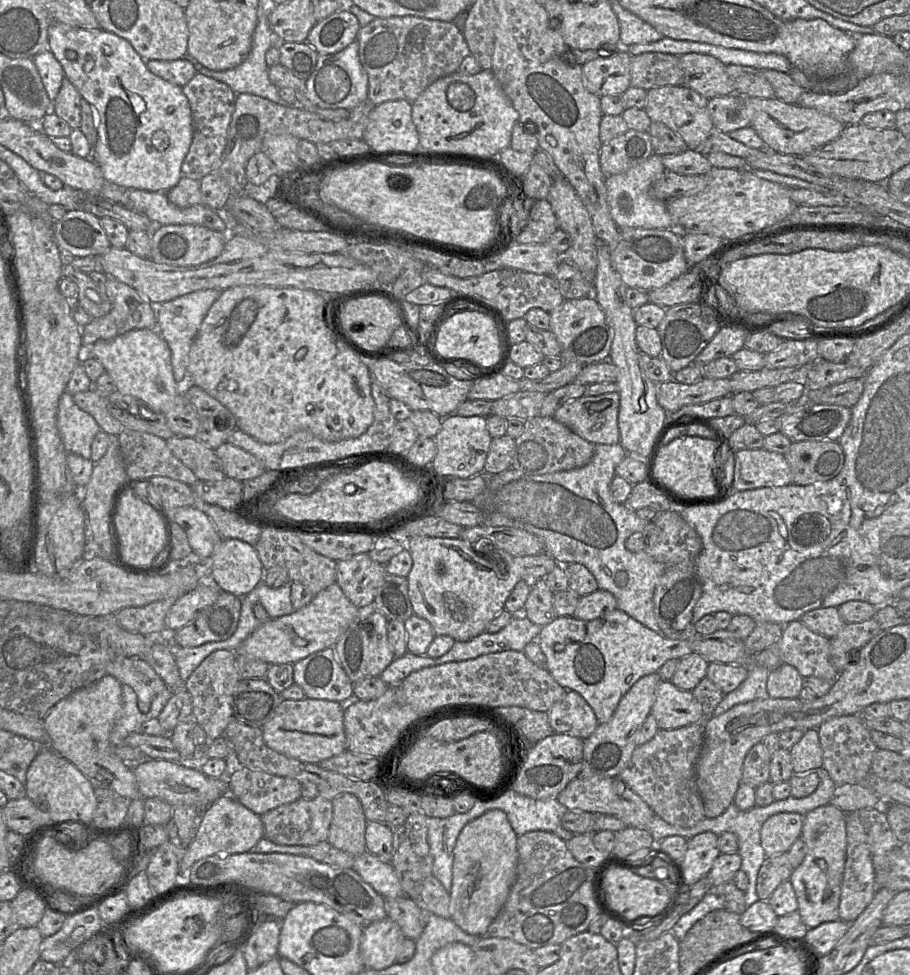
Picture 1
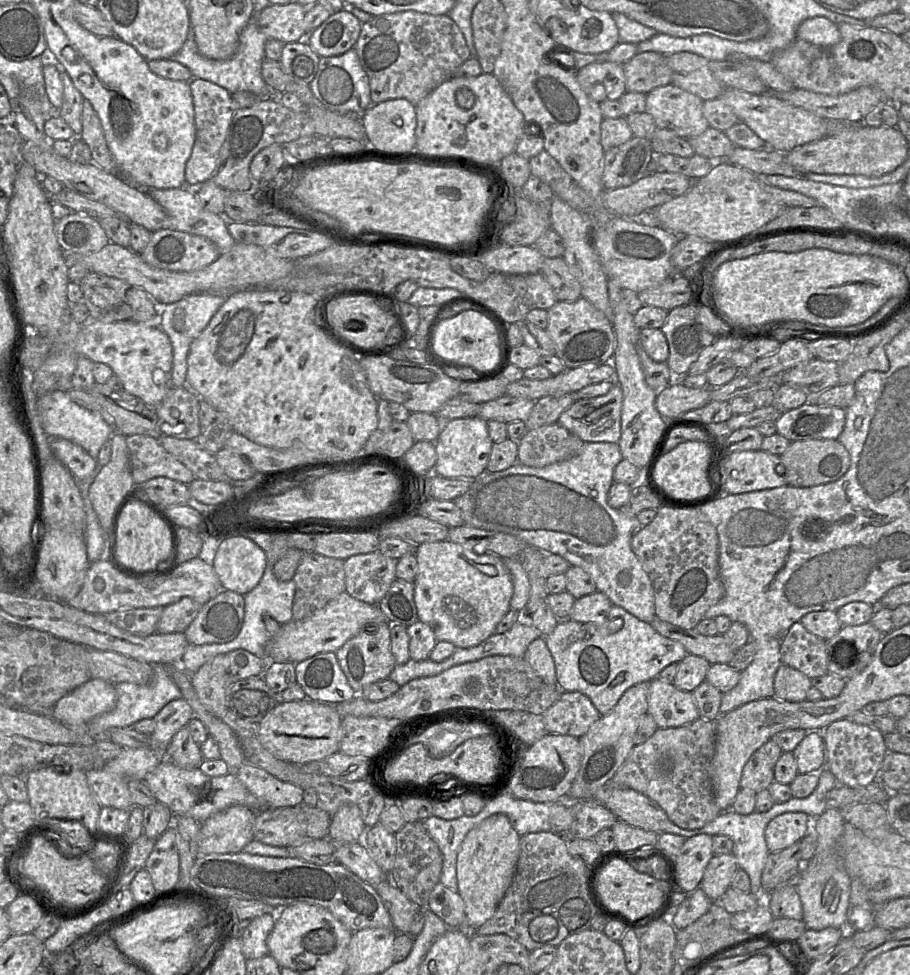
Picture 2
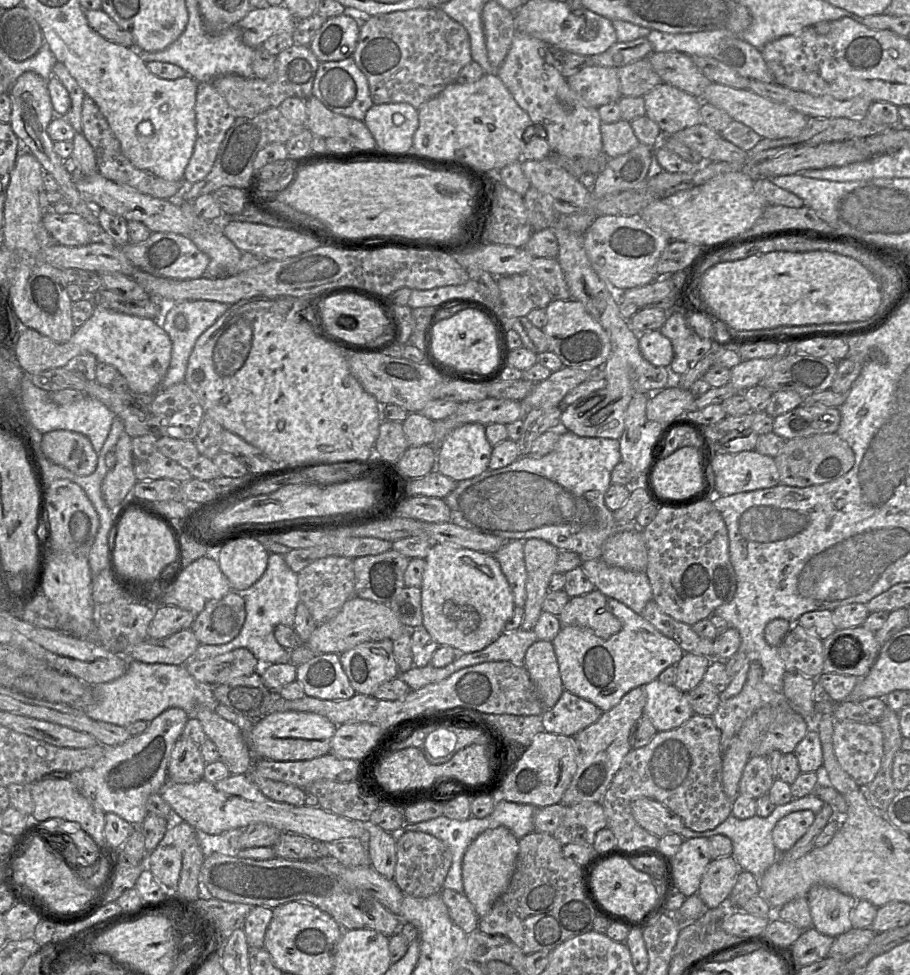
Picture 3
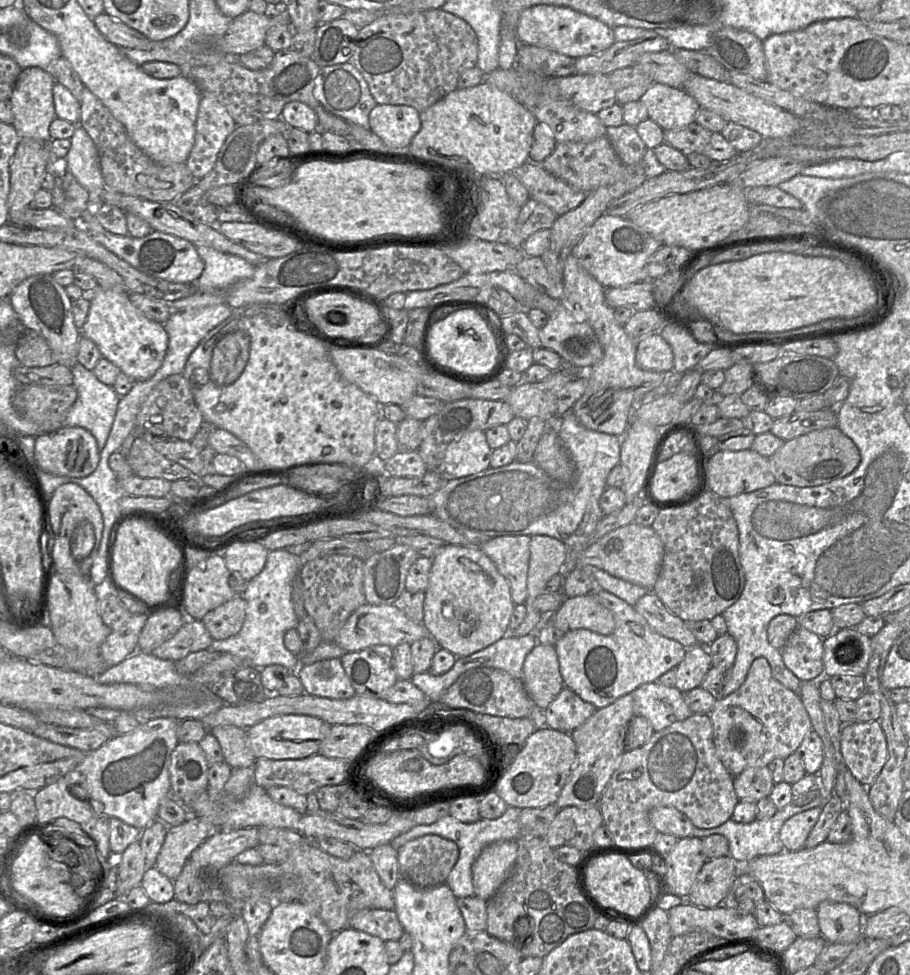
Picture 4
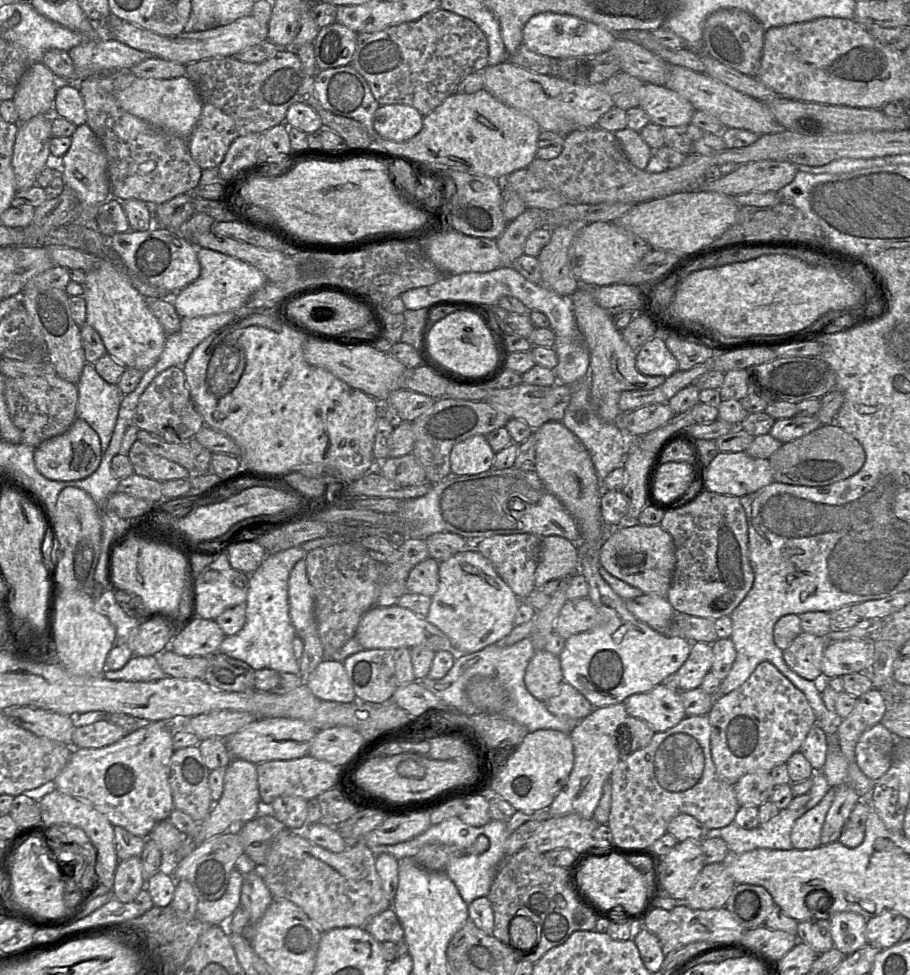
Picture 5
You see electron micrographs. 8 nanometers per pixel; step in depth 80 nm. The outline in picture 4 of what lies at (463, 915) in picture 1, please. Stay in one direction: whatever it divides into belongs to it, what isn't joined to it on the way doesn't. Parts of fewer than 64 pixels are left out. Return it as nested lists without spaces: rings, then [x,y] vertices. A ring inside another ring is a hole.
[[[517,840],[487,845],[472,866],[474,896],[488,901],[509,877],[517,855]]]

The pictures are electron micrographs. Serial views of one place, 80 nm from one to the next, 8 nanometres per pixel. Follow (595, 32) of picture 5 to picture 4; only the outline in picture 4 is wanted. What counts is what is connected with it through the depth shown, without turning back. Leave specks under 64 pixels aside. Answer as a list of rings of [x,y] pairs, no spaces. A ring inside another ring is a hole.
[[[547,4],[529,7],[521,13],[517,38],[520,45],[550,49],[574,59],[600,54],[615,43],[613,28],[607,24],[569,7]]]

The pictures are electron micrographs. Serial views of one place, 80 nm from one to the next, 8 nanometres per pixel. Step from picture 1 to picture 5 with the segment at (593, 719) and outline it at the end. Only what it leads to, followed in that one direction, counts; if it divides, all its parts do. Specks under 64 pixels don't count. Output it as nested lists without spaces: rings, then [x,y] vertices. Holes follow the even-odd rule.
[[[563,682],[558,695],[545,702],[547,709],[558,717],[582,720],[592,713],[594,706],[573,686]]]

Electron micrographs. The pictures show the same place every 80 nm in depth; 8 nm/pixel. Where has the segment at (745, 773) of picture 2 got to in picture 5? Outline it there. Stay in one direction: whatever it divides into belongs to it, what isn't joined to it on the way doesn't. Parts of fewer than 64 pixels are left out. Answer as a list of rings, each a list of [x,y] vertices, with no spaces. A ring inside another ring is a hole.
[[[750,772],[735,783],[734,789],[740,806],[759,807],[762,803],[770,800],[775,786],[770,772]]]

